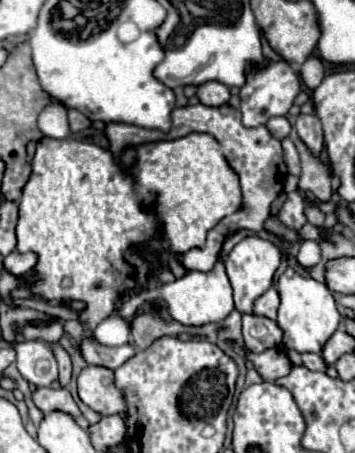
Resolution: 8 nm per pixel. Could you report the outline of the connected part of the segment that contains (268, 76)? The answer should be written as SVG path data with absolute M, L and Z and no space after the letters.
M270 62L268 68L250 72L246 84L240 88L240 110L244 126L262 126L272 116L286 116L298 92L300 92L300 78L288 62Z

